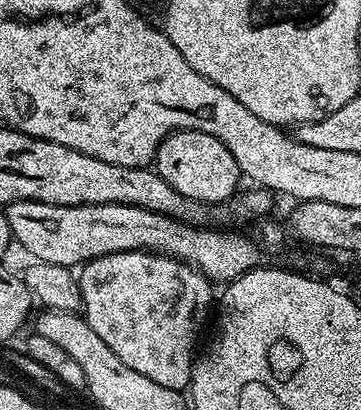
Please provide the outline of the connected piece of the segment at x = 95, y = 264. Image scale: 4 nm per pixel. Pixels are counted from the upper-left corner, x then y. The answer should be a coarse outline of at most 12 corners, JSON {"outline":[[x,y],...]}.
{"outline":[[124,251],[80,268],[83,317],[135,373],[184,392],[210,279]]}

